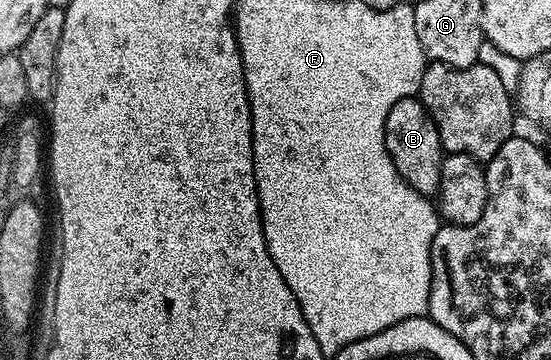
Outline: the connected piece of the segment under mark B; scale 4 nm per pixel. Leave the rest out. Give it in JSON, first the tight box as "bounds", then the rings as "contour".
{"bounds":[384,97,444,195],"contour":[[[417,97],[396,100],[396,104],[392,104],[392,112],[388,112],[388,120],[384,124],[384,140],[392,156],[392,164],[396,164],[406,183],[421,194],[437,195],[444,157],[442,141],[440,132],[436,132],[436,124]]]}

